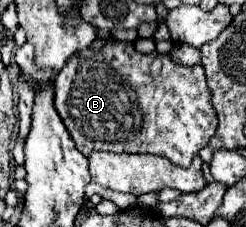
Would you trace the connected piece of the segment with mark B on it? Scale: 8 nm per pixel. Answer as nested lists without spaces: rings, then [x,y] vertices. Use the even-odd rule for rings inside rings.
[[[115,41],[105,45],[101,51],[85,49],[83,55],[75,53],[57,73],[53,85],[55,109],[83,155],[91,151],[157,153],[167,157],[173,165],[189,167],[193,157],[209,145],[217,131],[217,119],[215,111],[211,111],[203,67],[179,67],[169,59],[169,55],[141,55],[135,51],[133,43]],[[155,57],[163,61],[159,75],[151,75],[151,63]]]

